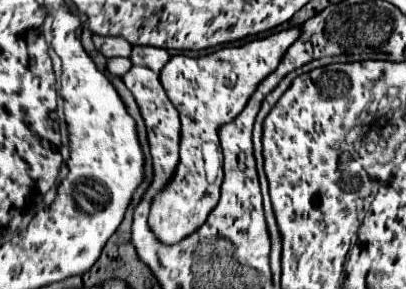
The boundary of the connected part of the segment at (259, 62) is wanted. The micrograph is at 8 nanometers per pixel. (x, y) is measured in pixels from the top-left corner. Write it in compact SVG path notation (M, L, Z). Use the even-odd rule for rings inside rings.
M297 27L283 29L269 37L249 41L243 47L223 47L213 55L197 59L175 55L165 65L161 73L161 83L169 99L181 113L181 161L167 189L155 197L151 221L155 227L155 235L163 243L177 243L197 231L205 223L211 209L217 205L223 175L219 175L213 183L207 181L201 145L205 141L219 143L219 129L225 123L231 123L243 111L257 85L277 69L285 51L299 39L299 35L301 31Z

